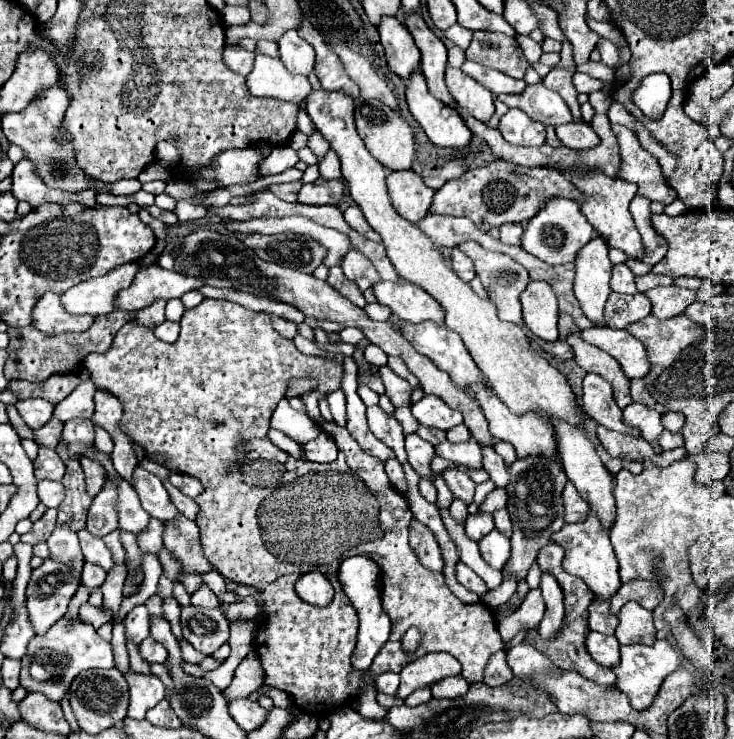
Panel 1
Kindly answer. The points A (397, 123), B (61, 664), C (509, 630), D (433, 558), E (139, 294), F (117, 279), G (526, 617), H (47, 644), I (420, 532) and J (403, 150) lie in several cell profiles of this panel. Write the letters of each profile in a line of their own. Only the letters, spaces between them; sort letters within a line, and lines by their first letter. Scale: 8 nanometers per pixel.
A J
B H
C G
D I
E
F

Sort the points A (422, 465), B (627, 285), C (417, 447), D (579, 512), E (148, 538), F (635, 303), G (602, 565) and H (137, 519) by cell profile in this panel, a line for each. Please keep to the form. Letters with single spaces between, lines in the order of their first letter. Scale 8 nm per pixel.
A C
B
D
E
F
G
H

